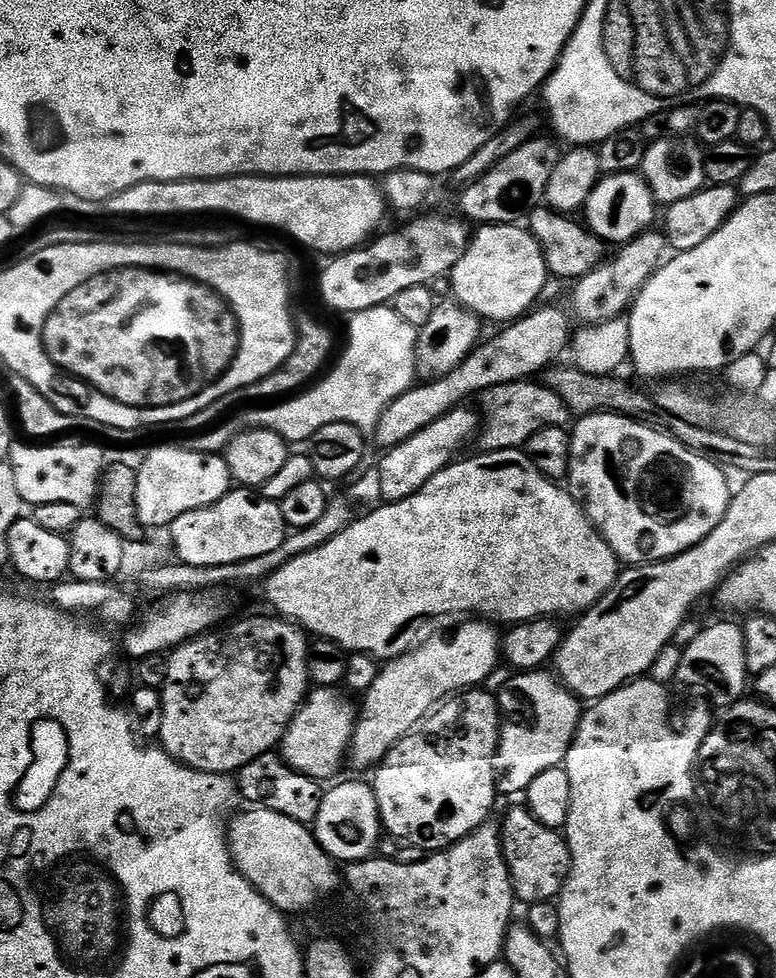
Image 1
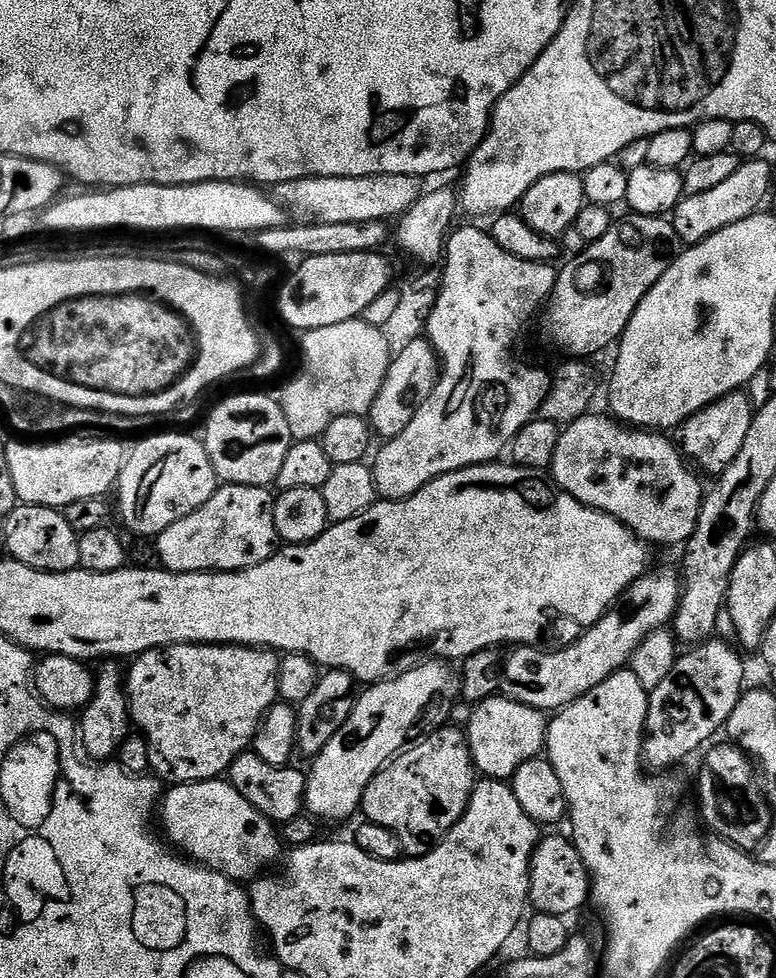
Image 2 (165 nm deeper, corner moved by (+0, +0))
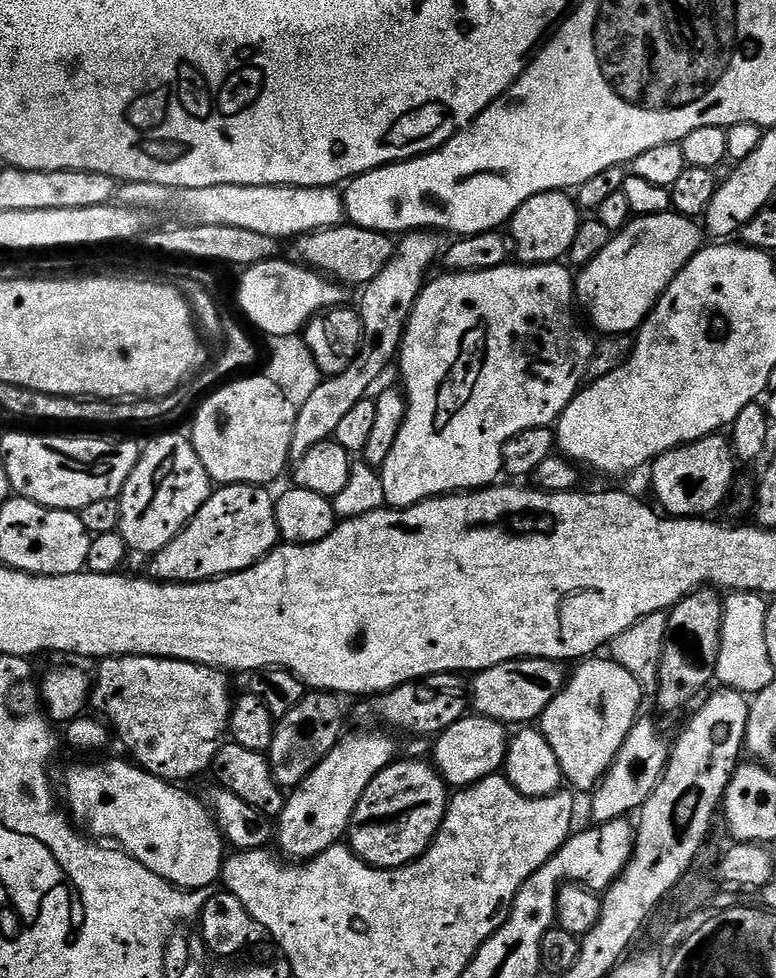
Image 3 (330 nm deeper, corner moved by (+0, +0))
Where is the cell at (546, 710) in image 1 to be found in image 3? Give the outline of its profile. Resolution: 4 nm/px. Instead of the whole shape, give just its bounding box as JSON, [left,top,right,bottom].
[431,714,510,790]

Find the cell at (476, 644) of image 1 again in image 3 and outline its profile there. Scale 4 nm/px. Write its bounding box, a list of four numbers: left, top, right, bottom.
[274,730,398,862]

